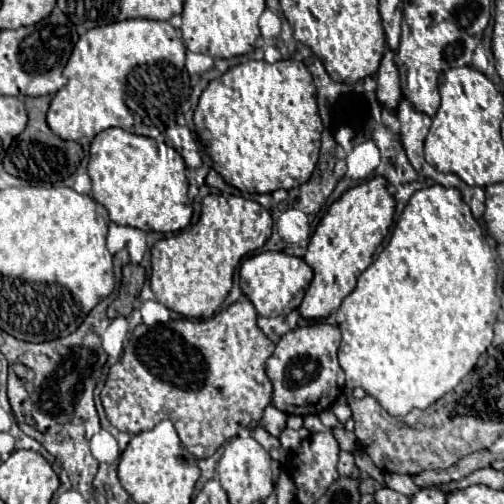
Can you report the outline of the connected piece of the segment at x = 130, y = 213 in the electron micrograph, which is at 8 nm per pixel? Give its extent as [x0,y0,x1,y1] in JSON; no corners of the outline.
[88,128,192,232]

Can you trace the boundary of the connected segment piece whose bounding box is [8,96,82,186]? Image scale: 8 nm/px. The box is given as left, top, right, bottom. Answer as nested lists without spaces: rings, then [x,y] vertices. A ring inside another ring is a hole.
[[[50,96],[26,98],[24,102],[26,102],[26,112],[28,112],[28,126],[8,148],[8,158],[14,166],[14,170],[8,170],[8,172],[22,180],[32,182],[32,184],[40,184],[40,186],[62,182],[64,178],[68,178],[76,172],[76,166],[82,160],[82,148],[78,142],[62,140],[48,128],[46,112],[50,106]]]

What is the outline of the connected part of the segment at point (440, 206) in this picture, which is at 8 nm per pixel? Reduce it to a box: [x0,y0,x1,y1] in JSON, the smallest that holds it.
[338,184,500,416]

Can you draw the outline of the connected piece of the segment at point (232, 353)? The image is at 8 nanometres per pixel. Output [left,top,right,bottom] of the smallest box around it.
[100,300,274,458]

